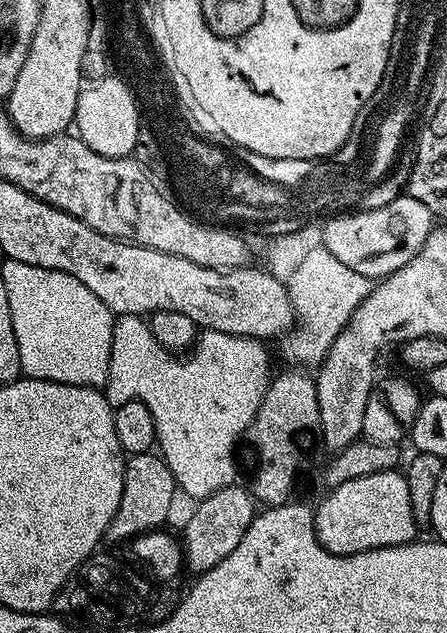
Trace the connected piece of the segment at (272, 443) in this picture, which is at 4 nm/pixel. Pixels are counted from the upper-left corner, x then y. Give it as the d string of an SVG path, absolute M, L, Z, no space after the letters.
M288 367L285 373L277 372L268 382L268 390L258 407L258 411L252 420L252 426L248 428L247 440L256 441L256 453L260 456L260 462L256 465L256 482L250 485L250 492L261 506L286 505L293 500L292 488L296 485L296 472L300 469L300 449L292 437L300 437L307 429L315 430L320 424L320 412L318 411L318 391L316 379L311 372L300 367Z

